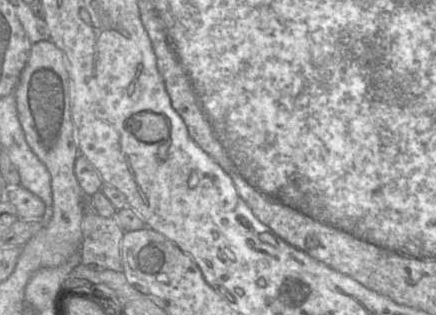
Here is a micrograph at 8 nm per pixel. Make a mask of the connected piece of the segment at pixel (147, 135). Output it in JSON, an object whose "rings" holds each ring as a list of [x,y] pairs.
{"rings":[[[139,112],[128,120],[128,127],[134,137],[145,143],[157,143],[168,137],[170,123],[161,114],[153,112]]]}

